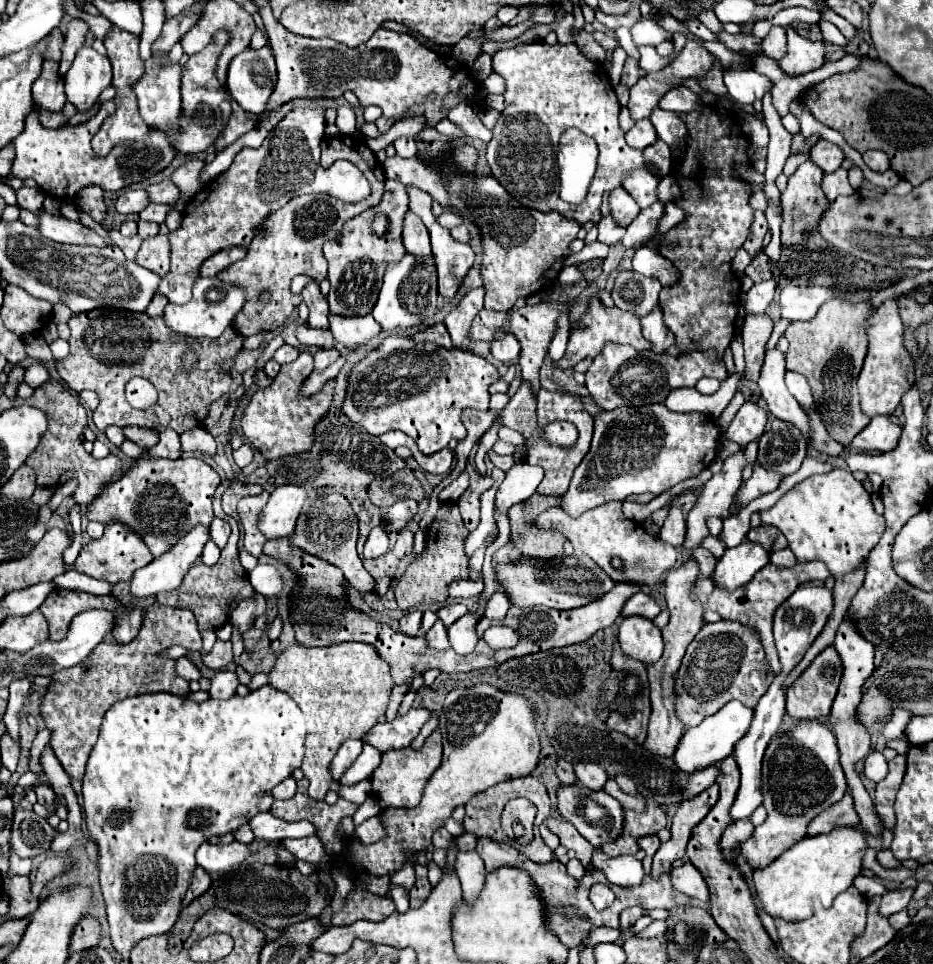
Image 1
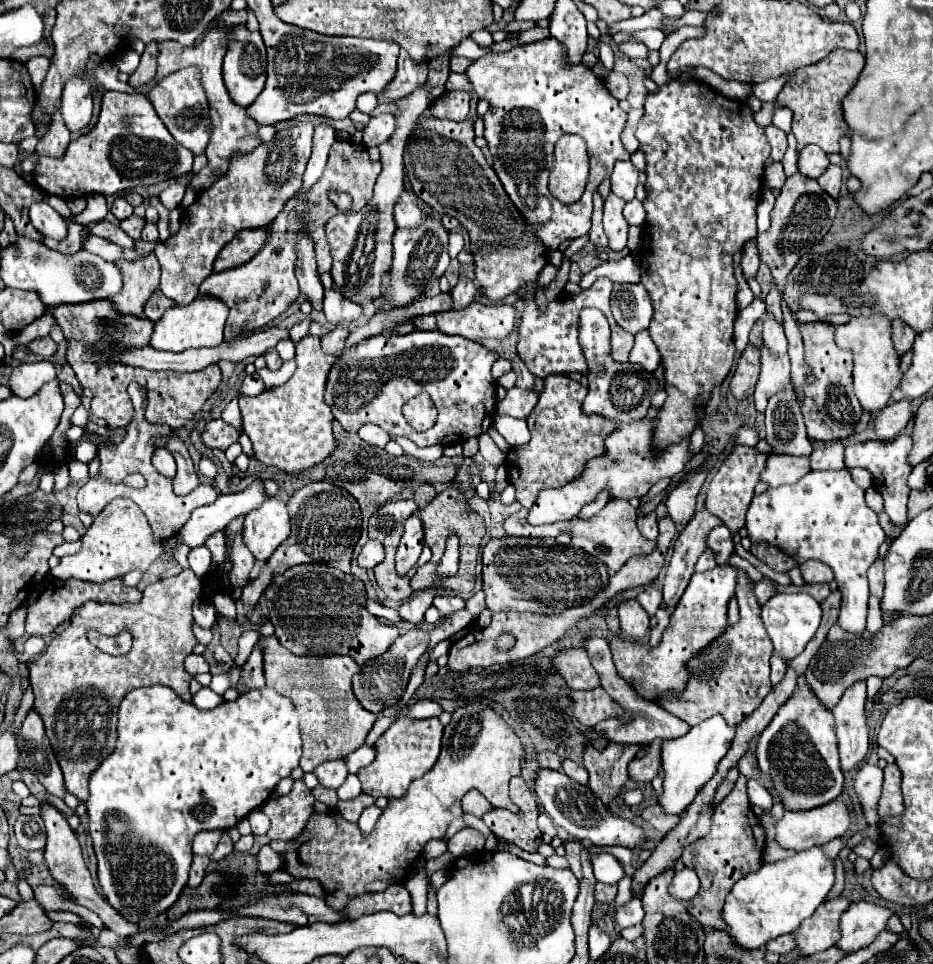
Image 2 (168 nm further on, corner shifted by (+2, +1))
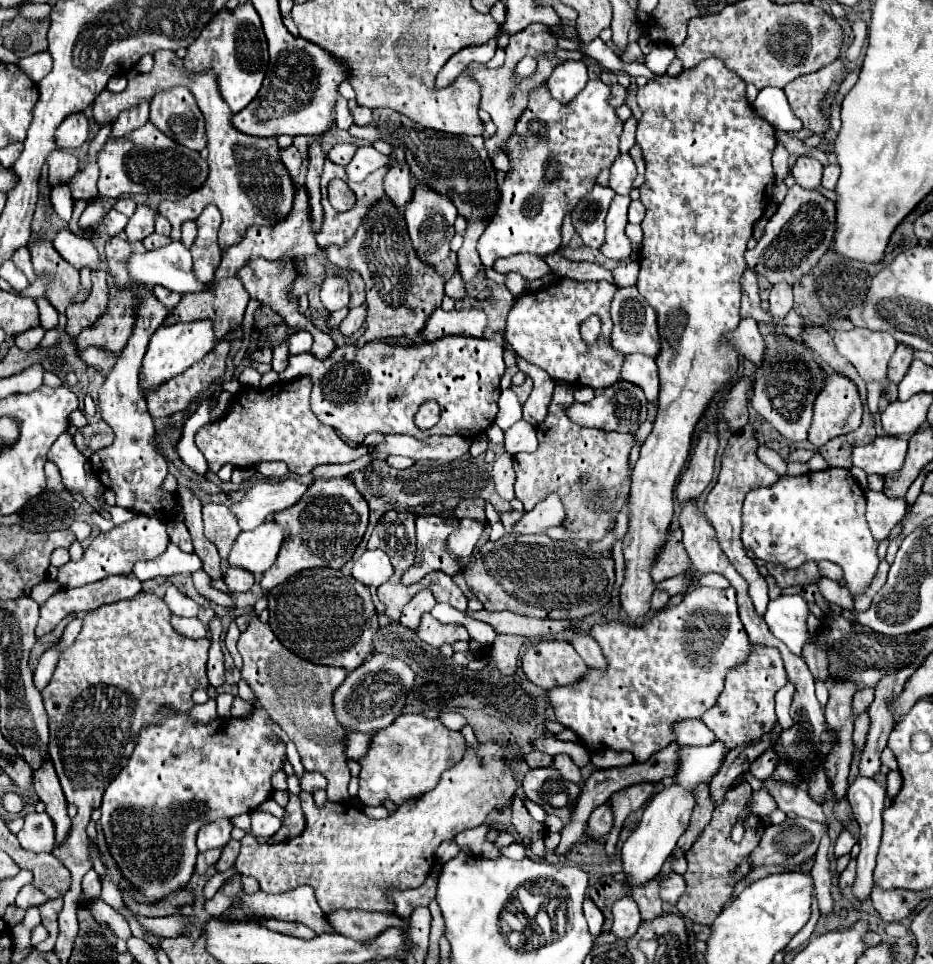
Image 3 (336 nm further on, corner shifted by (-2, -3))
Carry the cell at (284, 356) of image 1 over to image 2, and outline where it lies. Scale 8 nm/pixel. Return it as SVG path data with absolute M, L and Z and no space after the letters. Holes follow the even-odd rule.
M279 341L277 343L277 353L281 355L281 359L283 361L289 361L289 359L293 359L295 357L295 345L293 345L293 341Z

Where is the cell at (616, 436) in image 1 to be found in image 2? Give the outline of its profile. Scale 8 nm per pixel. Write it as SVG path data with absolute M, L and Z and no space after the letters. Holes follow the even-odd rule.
M637 419L637 421L619 421L617 429L611 431L605 439L605 453L587 461L583 473L571 481L569 485L557 489L545 489L537 497L535 505L529 509L529 523L557 523L573 519L585 505L593 503L601 491L607 489L611 499L631 499L643 497L647 491L663 477L677 477L685 471L689 461L693 459L691 439L683 437L679 443L671 443L665 449L653 447L653 431L657 427L657 419Z

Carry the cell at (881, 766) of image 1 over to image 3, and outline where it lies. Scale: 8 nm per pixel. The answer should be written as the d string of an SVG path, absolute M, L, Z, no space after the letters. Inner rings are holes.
M857 777L849 789L847 789L847 801L851 803L853 815L859 823L859 857L857 857L857 877L853 881L853 897L857 901L865 901L871 895L873 889L873 867L875 867L875 857L877 857L877 849L879 849L879 841L881 841L881 813L885 809L883 801L885 801L885 789L875 781L875 779L867 779L867 777Z

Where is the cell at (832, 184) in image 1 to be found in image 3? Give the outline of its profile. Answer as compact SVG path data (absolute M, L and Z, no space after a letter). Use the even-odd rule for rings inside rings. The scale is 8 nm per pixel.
M827 165L823 171L823 183L821 185L825 189L835 189L837 181L839 181L839 165Z

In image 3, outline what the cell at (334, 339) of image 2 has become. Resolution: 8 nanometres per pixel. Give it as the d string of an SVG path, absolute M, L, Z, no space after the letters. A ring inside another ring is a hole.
M363 303L363 305L359 305L359 307L353 307L353 309L349 309L349 315L341 321L341 325L339 325L339 331L345 335L345 337L349 337L349 335L353 335L361 325L363 325L363 321L365 321L365 317L367 317L367 305Z

